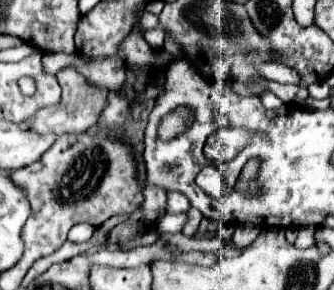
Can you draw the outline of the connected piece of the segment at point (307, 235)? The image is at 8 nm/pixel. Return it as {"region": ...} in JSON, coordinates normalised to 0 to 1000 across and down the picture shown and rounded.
{"region":[[[940,779],[898,786],[892,828],[880,834],[880,848],[886,848],[886,855],[928,855],[928,848],[940,848],[940,841],[946,841],[946,834],[940,834],[940,800],[946,800]]]}

